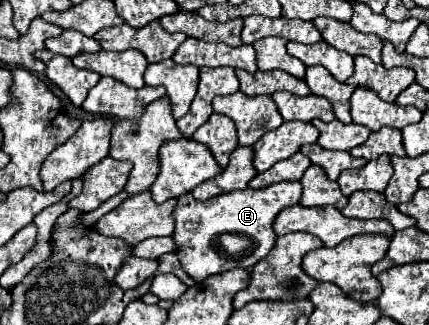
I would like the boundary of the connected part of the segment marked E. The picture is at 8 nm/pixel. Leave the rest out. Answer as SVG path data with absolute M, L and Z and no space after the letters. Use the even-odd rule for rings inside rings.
M279 182L263 190L253 190L253 188L235 190L205 202L195 200L191 192L181 194L173 210L173 220L175 220L173 238L177 244L177 258L181 262L181 268L195 282L203 282L209 276L233 268L255 266L261 258L267 256L267 252L273 248L277 240L277 234L273 230L275 216L283 208L299 204L299 198L301 198L299 182ZM227 234L233 234L233 246Z

